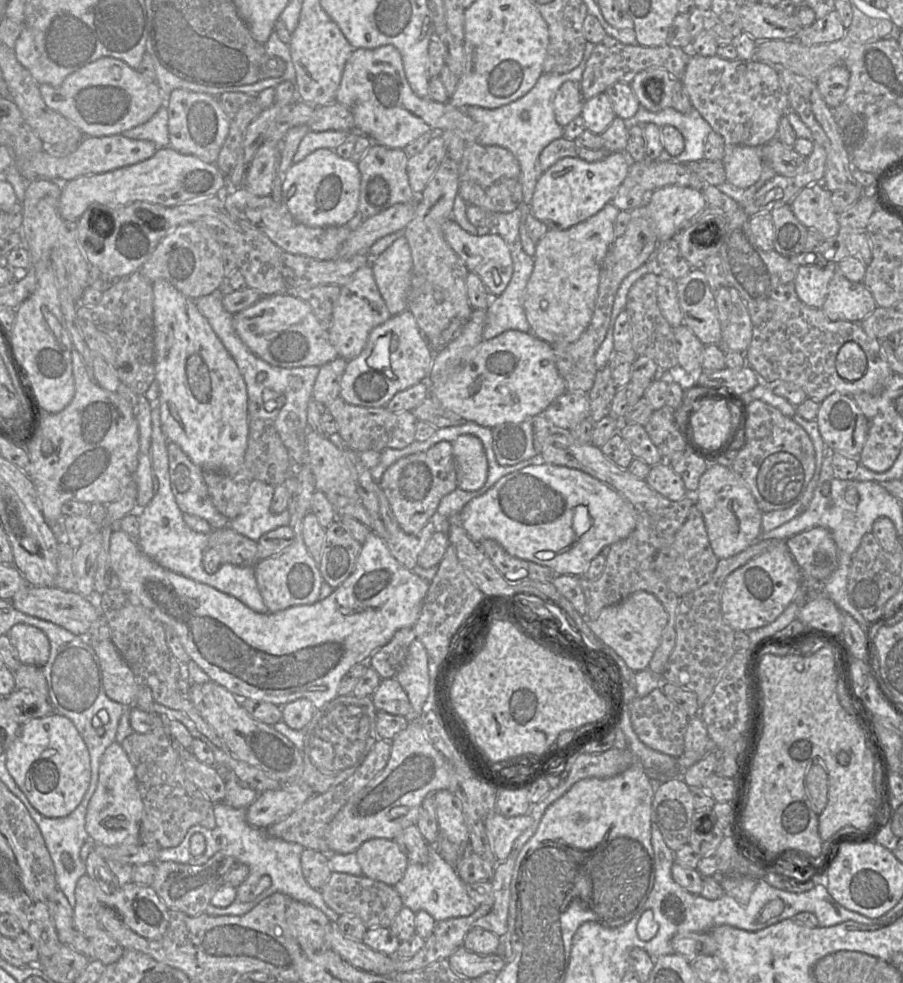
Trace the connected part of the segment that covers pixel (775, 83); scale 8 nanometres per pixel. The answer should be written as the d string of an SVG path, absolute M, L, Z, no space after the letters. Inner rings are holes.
M692 53L680 80L693 109L724 139L726 146L761 147L776 137L780 120L790 111L786 87L777 69L756 60L725 60Z

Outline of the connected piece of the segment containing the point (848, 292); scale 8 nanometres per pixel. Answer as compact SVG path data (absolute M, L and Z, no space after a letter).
M837 271L821 310L831 320L860 323L877 307L871 292L862 283L852 282Z

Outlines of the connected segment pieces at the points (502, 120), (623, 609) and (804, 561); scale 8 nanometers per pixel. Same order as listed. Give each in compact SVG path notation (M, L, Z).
M584 62L565 74L543 73L534 87L521 98L501 106L489 109L480 106L467 106L465 112L481 127L480 136L475 142L480 145L497 145L509 150L520 165L518 180L523 188L523 201L529 207L537 179L543 172L539 167L538 158L541 151L552 141L563 138L563 126L555 119L553 100L560 86L566 81L579 84L584 70Z
M638 591L621 602L604 608L599 616L589 621L594 635L612 648L633 671L648 668L667 625L668 615L661 602L645 591Z
M814 527L785 541L802 574L825 581L837 566L837 547L829 530Z

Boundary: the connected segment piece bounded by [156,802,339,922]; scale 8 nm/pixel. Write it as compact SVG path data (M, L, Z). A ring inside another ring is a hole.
M222 802L214 803L214 815L216 819L214 829L200 825L191 827L181 844L176 847L161 848L156 861L203 864L210 857L220 854L233 857L248 867L247 878L236 887L237 895L234 902L224 908L211 904L206 910L207 914L214 916L244 915L266 897L274 893L282 893L290 899L321 910L331 922L337 920L339 914L327 906L320 891L311 887L302 874L300 855L303 846L270 837L266 833L266 828L251 826L247 822L245 808L233 808Z

